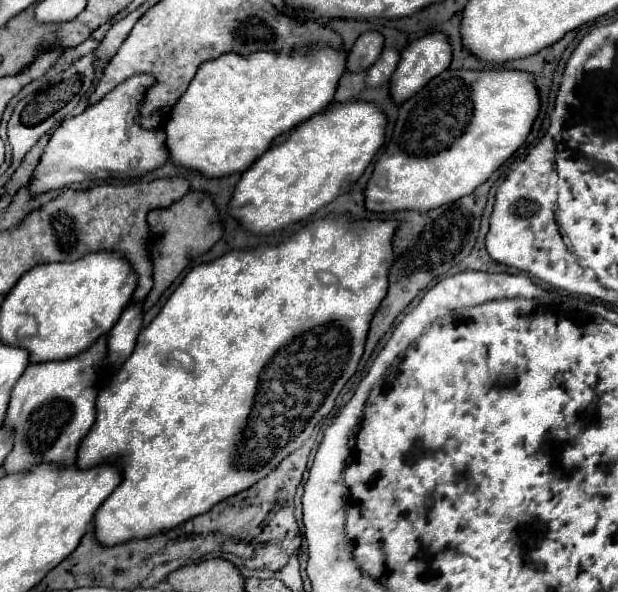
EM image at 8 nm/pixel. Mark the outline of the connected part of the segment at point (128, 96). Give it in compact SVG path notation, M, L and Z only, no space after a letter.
M133 75L81 115L65 119L51 135L51 141L43 151L43 157L33 173L33 181L29 183L31 193L59 189L67 183L85 179L131 179L161 167L169 159L165 131L145 129L139 123L145 91L153 85L155 79L151 75Z

